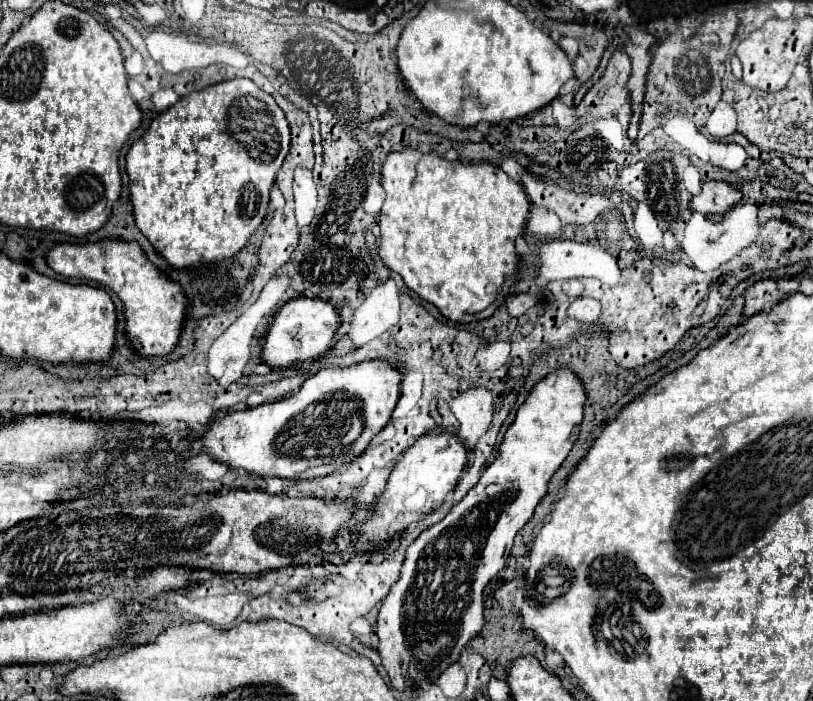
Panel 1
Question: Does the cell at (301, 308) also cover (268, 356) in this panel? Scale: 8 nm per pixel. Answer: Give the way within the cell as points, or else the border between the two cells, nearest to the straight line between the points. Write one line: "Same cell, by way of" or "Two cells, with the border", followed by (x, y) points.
Same cell, by way of (279, 333), (272, 356)

